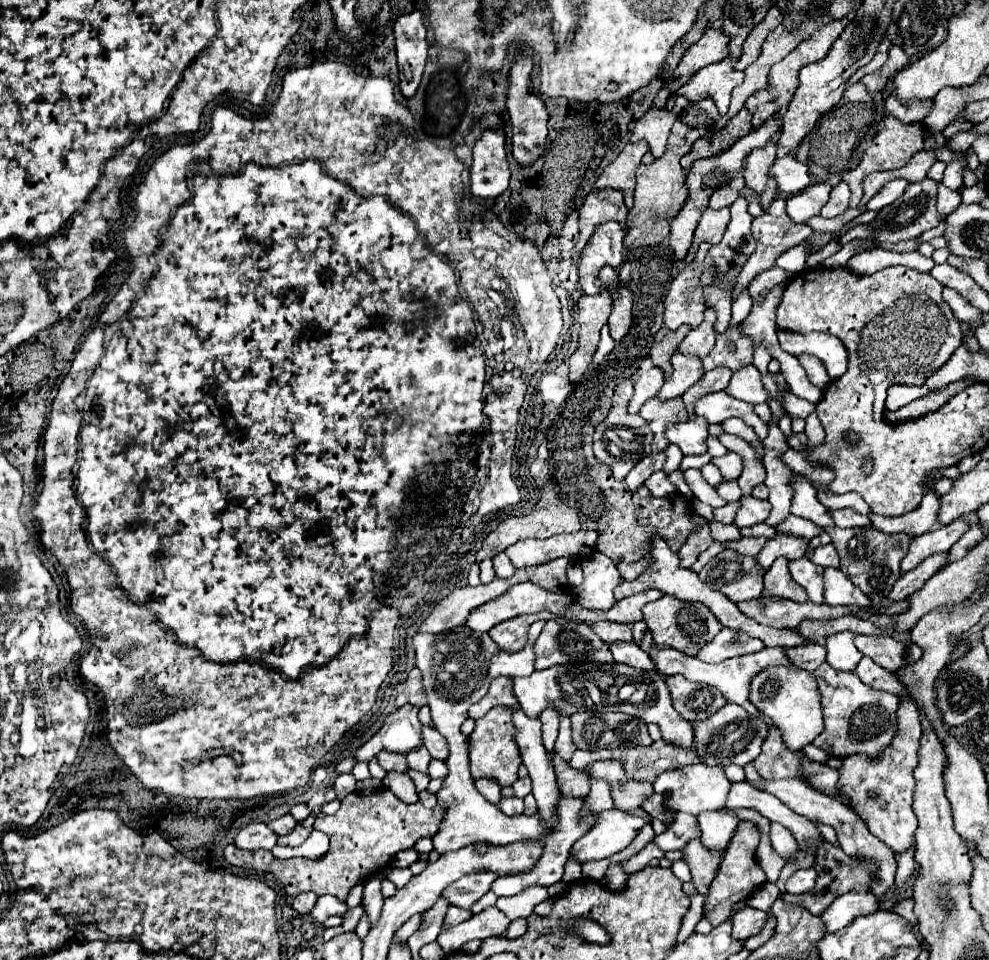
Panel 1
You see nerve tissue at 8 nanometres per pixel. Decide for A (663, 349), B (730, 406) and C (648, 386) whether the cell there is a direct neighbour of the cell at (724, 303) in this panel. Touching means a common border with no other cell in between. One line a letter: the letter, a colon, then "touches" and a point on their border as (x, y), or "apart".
A: apart
B: apart
C: apart

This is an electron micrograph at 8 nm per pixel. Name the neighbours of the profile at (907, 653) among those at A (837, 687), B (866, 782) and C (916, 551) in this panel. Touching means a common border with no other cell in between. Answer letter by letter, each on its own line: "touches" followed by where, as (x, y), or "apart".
A: apart
B: touches (879, 664)
C: apart

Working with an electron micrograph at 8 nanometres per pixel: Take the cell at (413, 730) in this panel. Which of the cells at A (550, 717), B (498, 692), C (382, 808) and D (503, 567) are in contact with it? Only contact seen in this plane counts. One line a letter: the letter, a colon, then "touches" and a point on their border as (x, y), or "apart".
A: apart
B: apart
C: apart
D: apart

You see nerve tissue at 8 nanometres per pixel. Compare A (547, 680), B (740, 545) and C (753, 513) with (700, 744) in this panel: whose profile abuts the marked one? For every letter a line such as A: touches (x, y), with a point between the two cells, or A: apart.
A: touches (692, 733)
B: apart
C: apart

